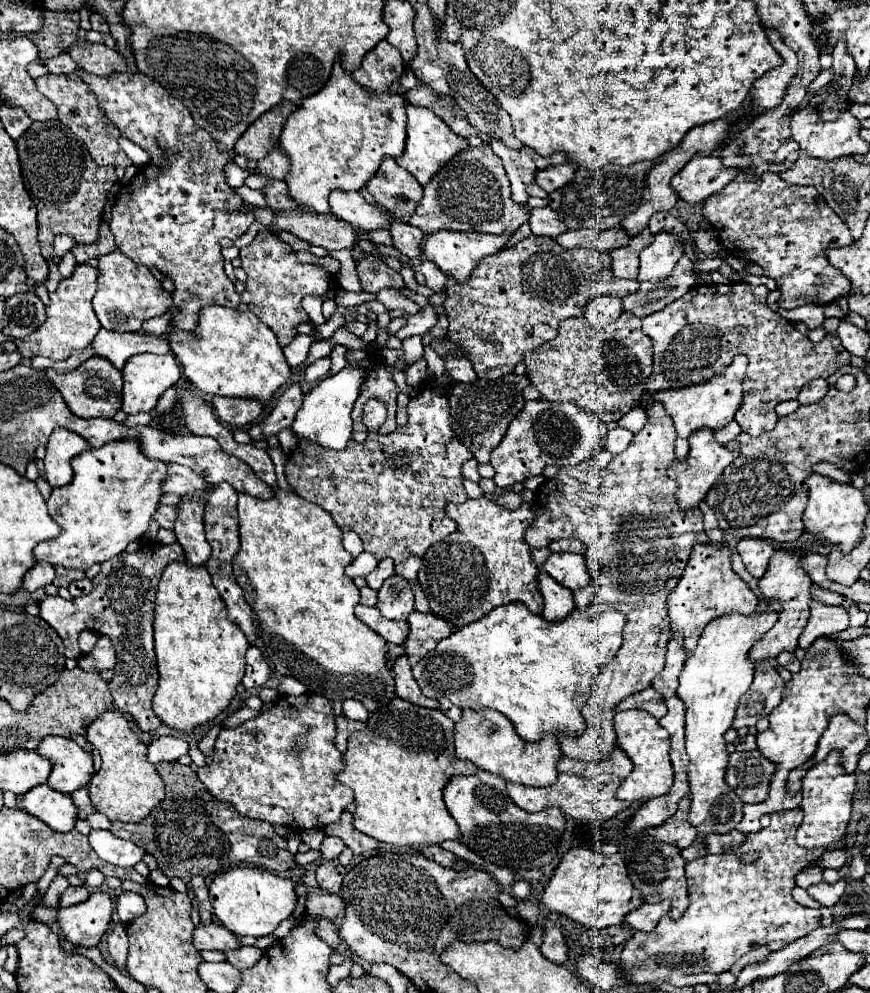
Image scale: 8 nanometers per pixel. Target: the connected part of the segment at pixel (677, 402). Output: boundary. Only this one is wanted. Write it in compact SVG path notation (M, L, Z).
M736 355L732 365L728 367L728 371L720 377L714 377L706 383L694 385L694 387L684 387L678 391L664 391L664 393L656 393L652 399L660 401L664 405L664 409L668 411L668 415L674 421L676 427L676 459L686 459L688 457L688 437L698 431L698 429L722 429L726 427L732 419L736 409L740 407L742 401L742 379L746 373L746 365L748 359L744 355Z

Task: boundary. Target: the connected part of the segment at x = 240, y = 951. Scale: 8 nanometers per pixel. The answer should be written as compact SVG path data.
M246 945L238 947L236 951L222 951L222 953L226 955L226 961L236 969L252 967L262 957L262 951L258 947L246 947Z

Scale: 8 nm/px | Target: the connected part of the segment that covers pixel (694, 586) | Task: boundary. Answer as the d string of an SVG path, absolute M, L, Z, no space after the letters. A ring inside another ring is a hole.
M696 543L678 585L666 599L666 607L668 607L670 631L672 633L682 631L682 647L686 655L690 655L704 627L712 619L718 619L720 615L730 615L730 613L750 615L758 609L758 599L750 591L750 587L732 571L728 545L724 545L722 549L716 549L710 543Z

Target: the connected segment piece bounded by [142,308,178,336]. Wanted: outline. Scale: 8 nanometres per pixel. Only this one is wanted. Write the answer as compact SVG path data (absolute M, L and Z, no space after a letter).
M176 308L170 309L167 313L162 316L154 317L152 319L146 320L142 324L142 328L145 333L162 336L168 332L169 317L172 317L178 312Z

